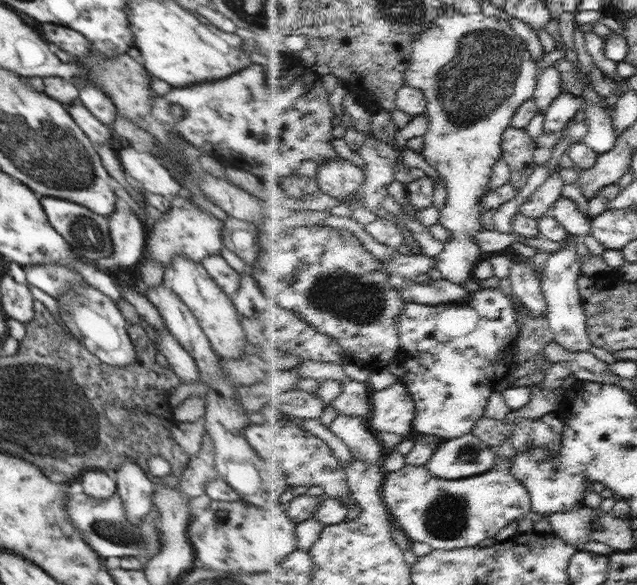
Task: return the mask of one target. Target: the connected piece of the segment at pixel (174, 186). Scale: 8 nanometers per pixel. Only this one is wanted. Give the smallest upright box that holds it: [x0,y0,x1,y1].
[118,148,182,200]

